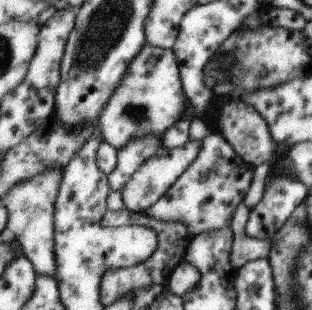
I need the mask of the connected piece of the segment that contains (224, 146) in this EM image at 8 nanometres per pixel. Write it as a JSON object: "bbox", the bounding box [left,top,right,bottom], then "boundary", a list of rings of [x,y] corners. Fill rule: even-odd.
{"bbox":[143,132,253,236],"boundary":[[[211,132],[201,142],[199,156],[187,166],[187,170],[177,178],[177,182],[167,190],[167,194],[157,200],[143,214],[159,222],[183,222],[189,228],[191,236],[203,232],[221,230],[231,226],[231,216],[237,204],[247,196],[247,190],[253,180],[253,166],[245,162],[231,146],[221,138],[221,134]]]}

